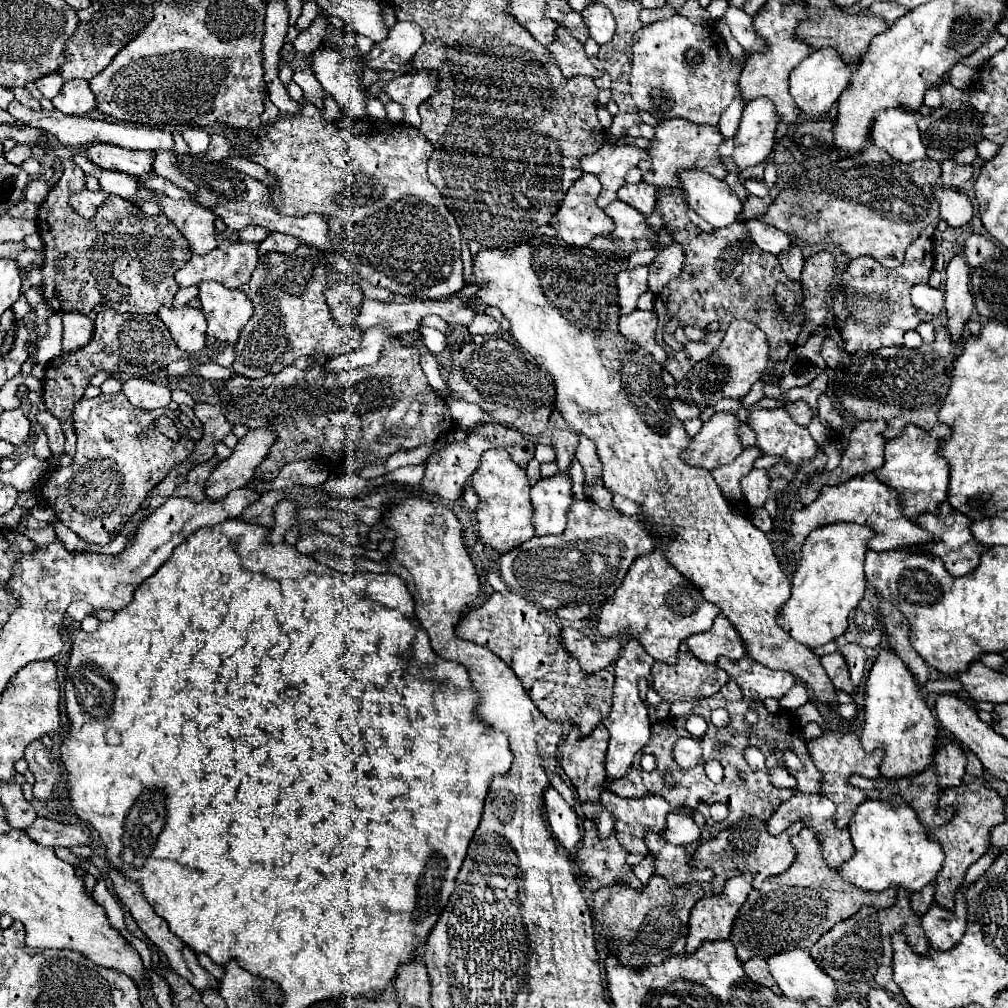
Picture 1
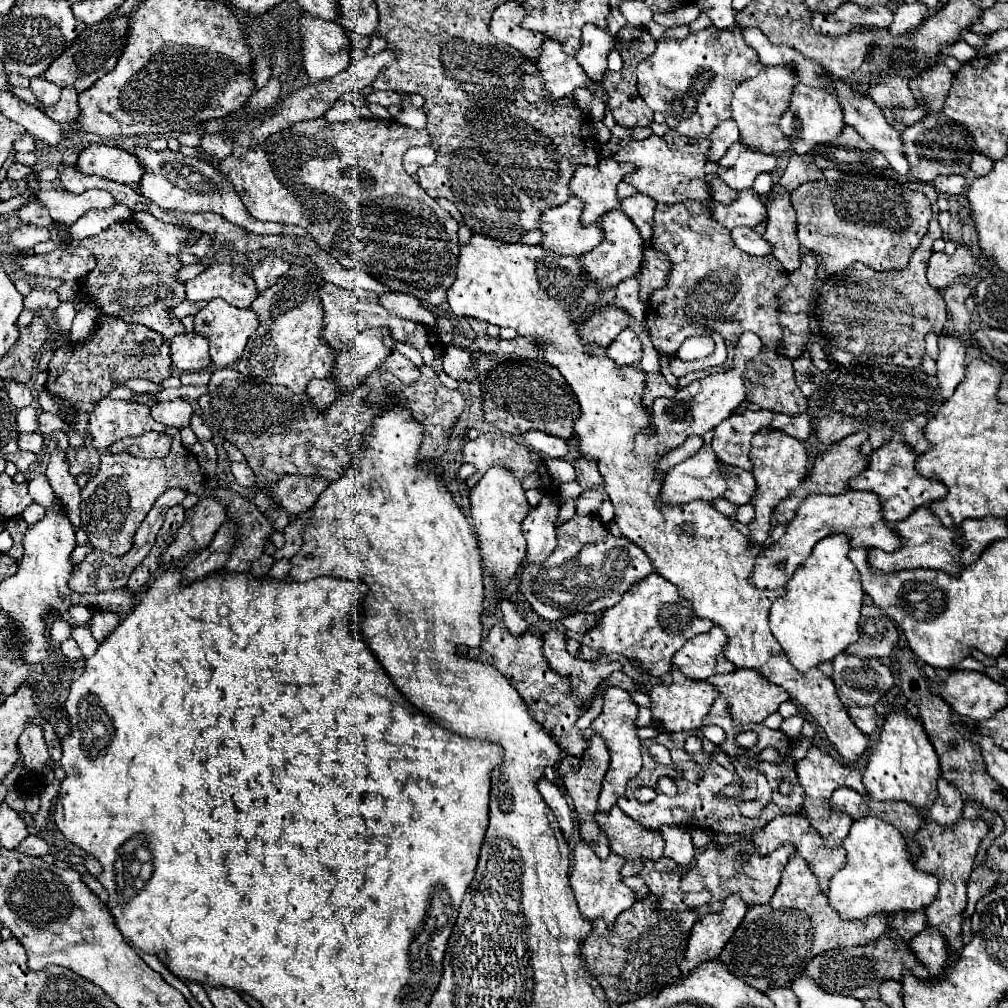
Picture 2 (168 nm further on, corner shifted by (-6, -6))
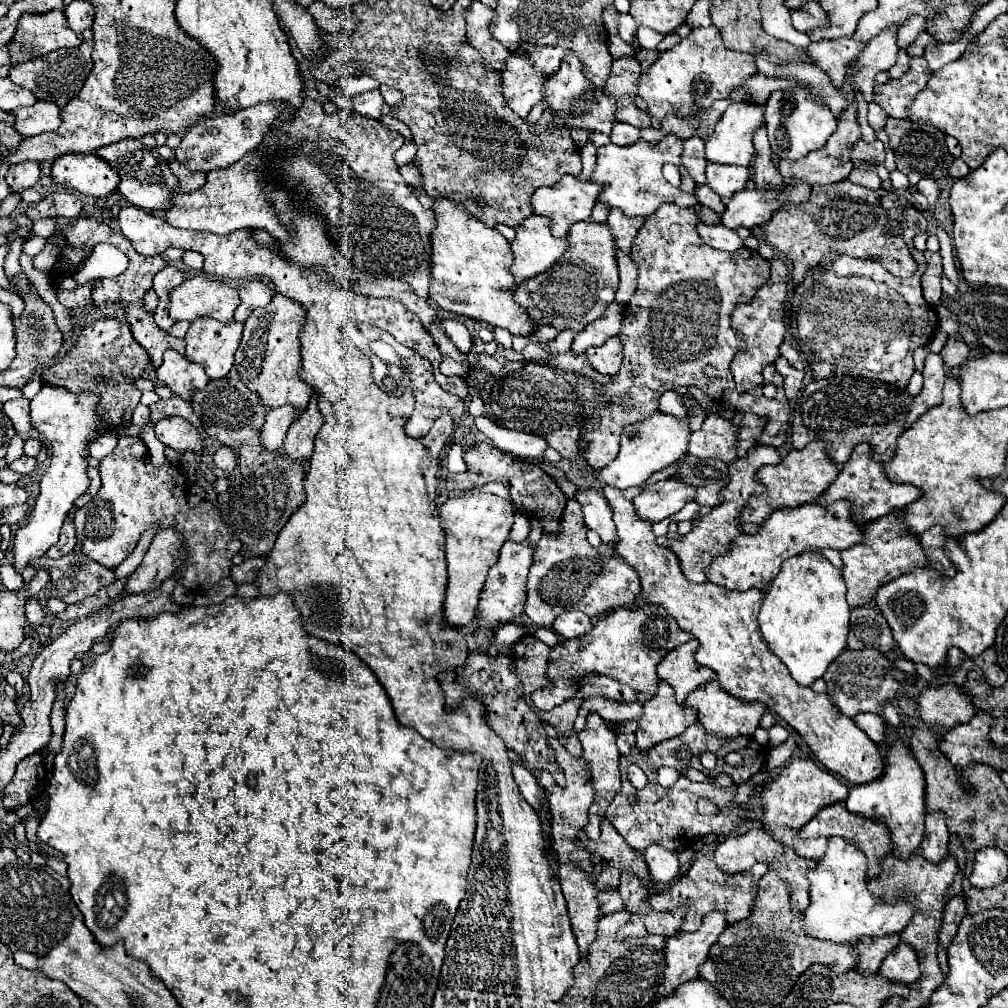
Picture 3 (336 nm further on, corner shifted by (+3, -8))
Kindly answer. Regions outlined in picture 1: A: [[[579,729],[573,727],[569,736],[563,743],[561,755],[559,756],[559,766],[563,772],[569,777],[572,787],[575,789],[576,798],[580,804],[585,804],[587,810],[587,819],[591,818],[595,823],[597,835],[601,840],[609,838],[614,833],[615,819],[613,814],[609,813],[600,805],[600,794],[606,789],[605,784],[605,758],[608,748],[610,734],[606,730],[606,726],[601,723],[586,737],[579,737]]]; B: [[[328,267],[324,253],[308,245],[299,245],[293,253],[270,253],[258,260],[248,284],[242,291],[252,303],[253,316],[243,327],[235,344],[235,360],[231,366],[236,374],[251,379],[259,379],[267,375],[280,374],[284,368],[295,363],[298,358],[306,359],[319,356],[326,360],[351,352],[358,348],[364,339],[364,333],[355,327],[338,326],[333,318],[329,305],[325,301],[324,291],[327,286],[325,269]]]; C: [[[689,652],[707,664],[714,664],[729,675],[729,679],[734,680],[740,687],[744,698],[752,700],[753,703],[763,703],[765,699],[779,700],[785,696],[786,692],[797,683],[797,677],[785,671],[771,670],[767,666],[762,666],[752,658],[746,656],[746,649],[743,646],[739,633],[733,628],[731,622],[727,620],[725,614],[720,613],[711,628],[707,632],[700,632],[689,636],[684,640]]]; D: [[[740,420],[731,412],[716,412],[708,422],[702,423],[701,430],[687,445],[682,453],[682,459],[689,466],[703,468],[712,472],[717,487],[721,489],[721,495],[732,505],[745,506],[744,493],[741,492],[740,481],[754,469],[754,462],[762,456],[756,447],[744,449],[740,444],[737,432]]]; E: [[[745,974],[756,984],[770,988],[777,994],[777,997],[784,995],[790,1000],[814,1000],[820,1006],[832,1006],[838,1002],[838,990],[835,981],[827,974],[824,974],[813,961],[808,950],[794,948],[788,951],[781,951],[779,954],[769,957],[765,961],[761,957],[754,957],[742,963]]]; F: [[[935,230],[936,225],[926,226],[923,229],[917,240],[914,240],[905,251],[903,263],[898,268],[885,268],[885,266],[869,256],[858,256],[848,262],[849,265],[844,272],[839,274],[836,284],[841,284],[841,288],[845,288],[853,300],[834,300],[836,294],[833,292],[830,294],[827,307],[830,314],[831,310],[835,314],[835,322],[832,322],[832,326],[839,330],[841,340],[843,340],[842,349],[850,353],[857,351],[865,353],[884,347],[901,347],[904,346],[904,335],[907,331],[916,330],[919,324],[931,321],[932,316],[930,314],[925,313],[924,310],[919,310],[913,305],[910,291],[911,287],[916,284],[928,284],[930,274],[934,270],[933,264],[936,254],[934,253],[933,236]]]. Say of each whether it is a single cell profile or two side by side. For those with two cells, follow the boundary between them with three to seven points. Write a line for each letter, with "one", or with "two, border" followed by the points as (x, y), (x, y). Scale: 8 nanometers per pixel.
A: one
B: one
C: two, border (745, 656), (736, 660), (720, 656), (713, 662)
D: two, border (744, 449), (731, 461), (721, 464), (711, 471)
E: two, border (767, 961), (769, 973), (782, 994)
F: one

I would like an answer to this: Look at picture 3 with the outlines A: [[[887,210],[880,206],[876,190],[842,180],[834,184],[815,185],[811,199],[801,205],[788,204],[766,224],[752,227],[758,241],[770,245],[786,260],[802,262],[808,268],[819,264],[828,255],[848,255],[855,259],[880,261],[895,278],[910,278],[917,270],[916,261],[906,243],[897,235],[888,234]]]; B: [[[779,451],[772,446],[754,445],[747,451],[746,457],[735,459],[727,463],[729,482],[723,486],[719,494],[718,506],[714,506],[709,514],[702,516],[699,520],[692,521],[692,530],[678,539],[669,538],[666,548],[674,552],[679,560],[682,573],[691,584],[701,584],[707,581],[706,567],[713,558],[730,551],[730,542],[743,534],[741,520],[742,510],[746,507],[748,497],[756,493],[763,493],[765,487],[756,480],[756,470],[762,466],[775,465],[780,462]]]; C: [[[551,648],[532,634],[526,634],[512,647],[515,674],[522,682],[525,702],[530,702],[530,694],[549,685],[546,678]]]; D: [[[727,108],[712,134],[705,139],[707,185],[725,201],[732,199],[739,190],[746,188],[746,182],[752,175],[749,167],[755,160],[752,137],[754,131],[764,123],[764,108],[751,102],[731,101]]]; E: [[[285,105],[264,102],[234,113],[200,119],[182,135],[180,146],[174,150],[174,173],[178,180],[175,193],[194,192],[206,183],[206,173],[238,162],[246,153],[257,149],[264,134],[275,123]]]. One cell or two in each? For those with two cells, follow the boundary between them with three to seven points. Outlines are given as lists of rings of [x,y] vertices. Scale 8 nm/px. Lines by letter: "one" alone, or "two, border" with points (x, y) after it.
A: one
B: one
C: one
D: two, border (707, 163), (717, 162), (748, 167)
E: two, border (174, 164), (178, 163), (189, 170), (198, 170), (205, 173)

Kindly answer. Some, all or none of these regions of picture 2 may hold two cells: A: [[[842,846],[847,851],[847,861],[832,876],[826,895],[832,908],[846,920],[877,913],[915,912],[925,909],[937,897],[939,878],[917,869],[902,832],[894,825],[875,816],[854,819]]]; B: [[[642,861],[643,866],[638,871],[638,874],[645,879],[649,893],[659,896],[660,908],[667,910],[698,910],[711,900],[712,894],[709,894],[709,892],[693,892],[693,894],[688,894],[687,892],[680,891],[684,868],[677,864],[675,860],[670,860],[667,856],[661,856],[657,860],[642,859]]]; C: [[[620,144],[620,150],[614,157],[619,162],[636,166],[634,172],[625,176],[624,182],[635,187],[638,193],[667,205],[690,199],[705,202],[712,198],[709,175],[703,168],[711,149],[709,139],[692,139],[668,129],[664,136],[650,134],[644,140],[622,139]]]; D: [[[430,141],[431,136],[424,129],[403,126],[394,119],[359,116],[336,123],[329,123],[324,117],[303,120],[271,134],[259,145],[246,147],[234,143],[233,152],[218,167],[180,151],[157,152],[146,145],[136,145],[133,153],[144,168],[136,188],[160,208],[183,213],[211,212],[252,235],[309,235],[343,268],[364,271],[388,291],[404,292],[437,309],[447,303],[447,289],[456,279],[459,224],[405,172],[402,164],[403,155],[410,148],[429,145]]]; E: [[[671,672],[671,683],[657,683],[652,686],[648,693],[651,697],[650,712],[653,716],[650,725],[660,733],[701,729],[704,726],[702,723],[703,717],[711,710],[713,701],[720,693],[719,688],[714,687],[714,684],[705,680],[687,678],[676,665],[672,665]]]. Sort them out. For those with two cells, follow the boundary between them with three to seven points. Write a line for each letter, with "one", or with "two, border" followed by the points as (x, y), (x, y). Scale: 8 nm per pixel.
A: one
B: one
C: one
D: two, border (218, 167), (234, 185), (243, 205), (254, 217), (261, 221), (299, 225), (308, 234)
E: one

